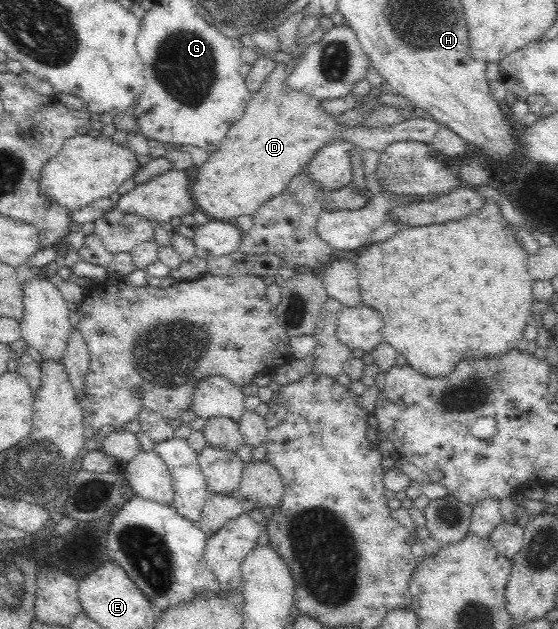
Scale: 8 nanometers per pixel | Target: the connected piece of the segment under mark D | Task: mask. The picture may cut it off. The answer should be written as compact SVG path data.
M294 46L294 52L289 63L277 63L276 67L269 73L263 86L252 93L251 100L247 103L243 116L228 130L224 143L218 150L209 155L207 162L198 168L197 177L193 182L193 200L199 204L202 212L210 219L234 222L238 216L251 216L264 202L281 194L289 181L303 171L304 166L313 156L325 146L327 142L342 138L353 144L359 151L371 149L377 153L393 142L415 141L432 143L435 133L441 126L439 122L431 118L405 119L401 122L382 127L366 127L363 125L349 127L339 124L337 119L330 113L321 109L321 99L313 95L305 95L303 91L287 87L287 76L293 72L293 68L299 64L301 54L305 47Z

